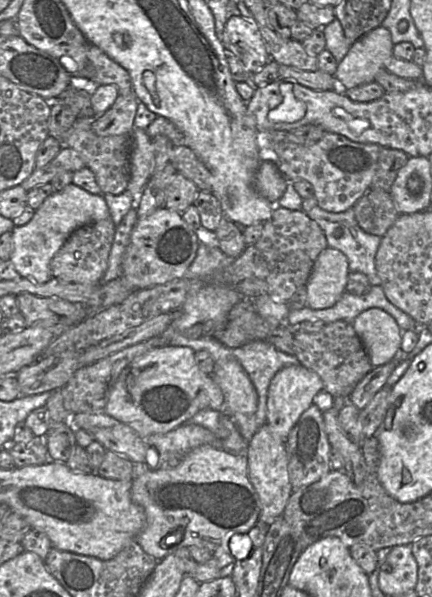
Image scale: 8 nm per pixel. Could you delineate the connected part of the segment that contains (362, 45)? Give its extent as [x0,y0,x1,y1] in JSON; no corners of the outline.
[334,26,393,89]

